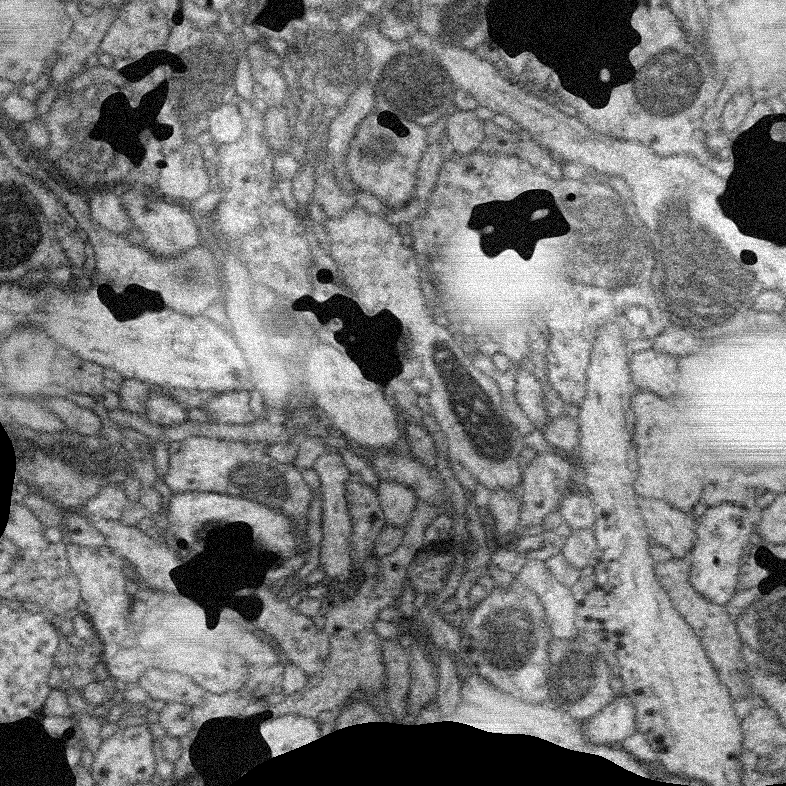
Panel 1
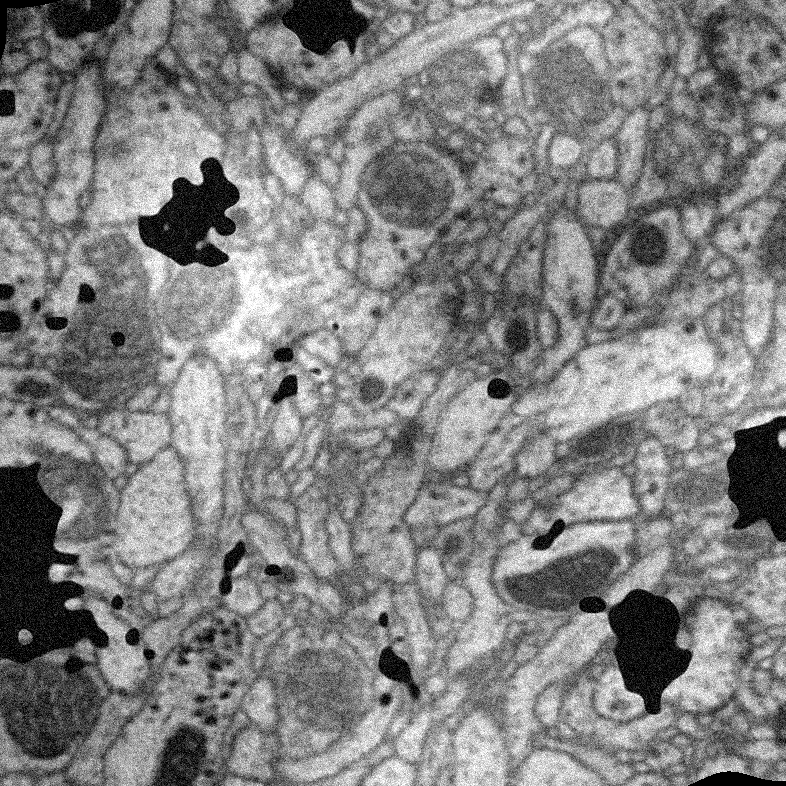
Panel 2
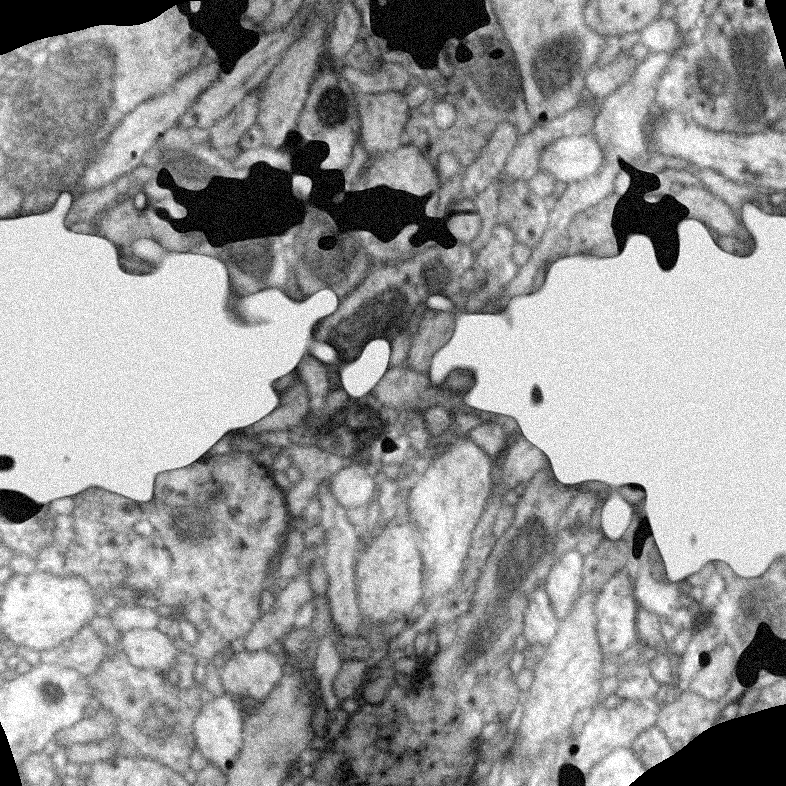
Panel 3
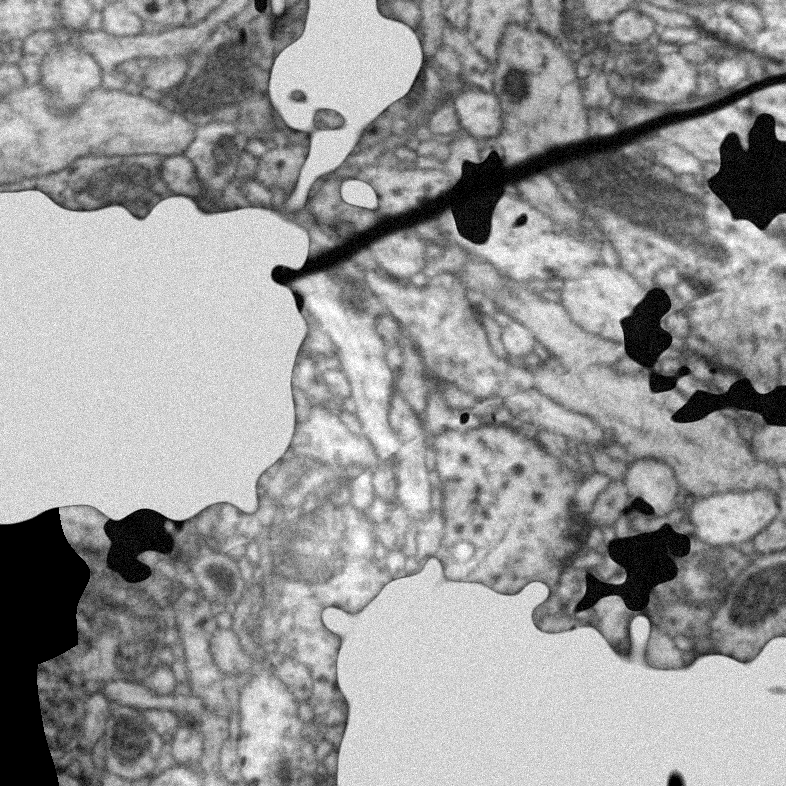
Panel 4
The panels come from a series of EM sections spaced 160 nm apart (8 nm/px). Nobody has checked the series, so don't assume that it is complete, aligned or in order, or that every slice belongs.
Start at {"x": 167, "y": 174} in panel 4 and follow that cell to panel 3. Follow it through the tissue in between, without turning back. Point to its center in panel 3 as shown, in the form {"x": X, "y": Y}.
{"x": 488, "y": 168}

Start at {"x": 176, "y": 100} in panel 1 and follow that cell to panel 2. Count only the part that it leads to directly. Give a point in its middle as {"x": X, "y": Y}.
{"x": 574, "y": 90}

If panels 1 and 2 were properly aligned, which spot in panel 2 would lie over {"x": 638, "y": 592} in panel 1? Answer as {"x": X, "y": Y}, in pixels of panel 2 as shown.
{"x": 192, "y": 659}

